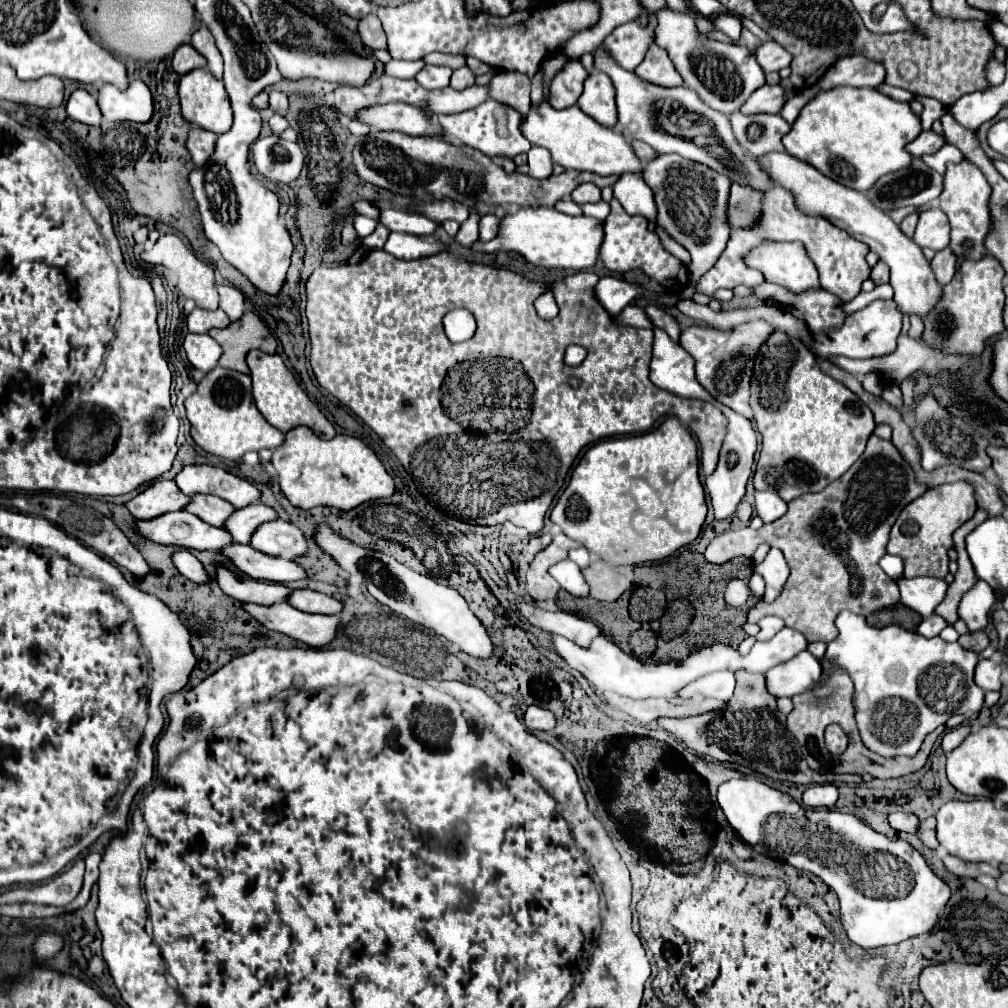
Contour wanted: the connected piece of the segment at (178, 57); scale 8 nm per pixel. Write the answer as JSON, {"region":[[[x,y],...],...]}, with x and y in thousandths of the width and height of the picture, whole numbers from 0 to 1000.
{"region":[[[188,44],[179,46],[179,48],[175,50],[173,58],[171,58],[171,67],[173,67],[179,75],[183,75],[183,73],[187,73],[187,71],[190,71],[190,69],[194,69],[194,67],[202,67],[202,65],[204,65],[204,60],[198,58],[198,54],[196,54]]]}

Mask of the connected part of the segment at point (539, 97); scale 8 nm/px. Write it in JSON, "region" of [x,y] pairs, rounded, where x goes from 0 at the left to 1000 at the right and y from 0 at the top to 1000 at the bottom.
{"region":[[[538,67],[536,71],[528,77],[528,103],[534,103],[540,99],[540,89],[538,89]]]}

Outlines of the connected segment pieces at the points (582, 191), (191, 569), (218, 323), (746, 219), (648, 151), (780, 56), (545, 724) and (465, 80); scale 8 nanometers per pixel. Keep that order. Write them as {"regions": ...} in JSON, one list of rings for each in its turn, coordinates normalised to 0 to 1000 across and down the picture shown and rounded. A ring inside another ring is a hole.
{"regions":[[[[575,183],[569,190],[567,190],[567,198],[571,202],[581,202],[581,200],[593,200],[595,198],[595,187],[589,183]]],[[[179,546],[171,552],[175,563],[179,565],[179,569],[183,569],[187,575],[194,577],[194,579],[206,579],[210,575],[210,571],[204,567],[204,563],[200,562],[200,558],[196,554],[192,554],[187,546]]],[[[194,306],[187,315],[187,327],[188,329],[194,329],[194,331],[204,331],[206,327],[210,325],[224,325],[228,321],[228,315],[226,312],[222,312],[222,308],[200,308],[200,306]]],[[[726,183],[722,198],[722,216],[726,226],[742,226],[754,214],[754,196],[754,190]]],[[[627,141],[627,145],[629,145],[629,151],[631,151],[631,155],[635,157],[635,161],[641,165],[645,159],[649,159],[649,155],[653,155],[643,143],[639,143],[639,141]]],[[[756,42],[754,46],[750,46],[748,56],[760,73],[780,67],[786,60],[786,56],[778,48],[774,48],[770,42]]],[[[524,700],[520,708],[520,718],[524,724],[550,724],[552,714],[546,704],[540,704],[536,700]]],[[[462,65],[450,69],[450,73],[448,73],[448,77],[446,77],[446,87],[450,87],[450,89],[456,91],[456,89],[468,85],[468,83],[470,83],[470,73],[468,73]]]]}

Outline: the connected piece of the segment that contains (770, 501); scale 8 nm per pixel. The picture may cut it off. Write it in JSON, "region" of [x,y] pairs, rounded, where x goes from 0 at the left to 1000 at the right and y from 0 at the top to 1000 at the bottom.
{"region":[[[750,488],[748,506],[762,520],[780,510],[780,498],[776,498],[770,488]]]}

